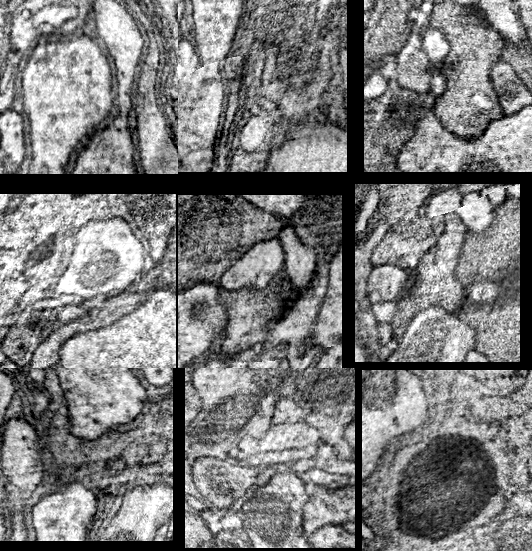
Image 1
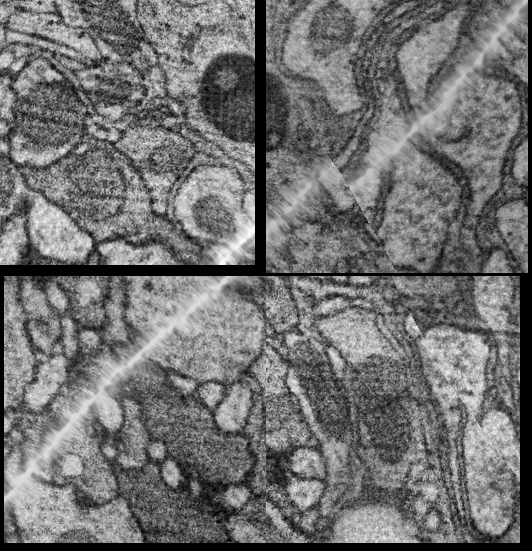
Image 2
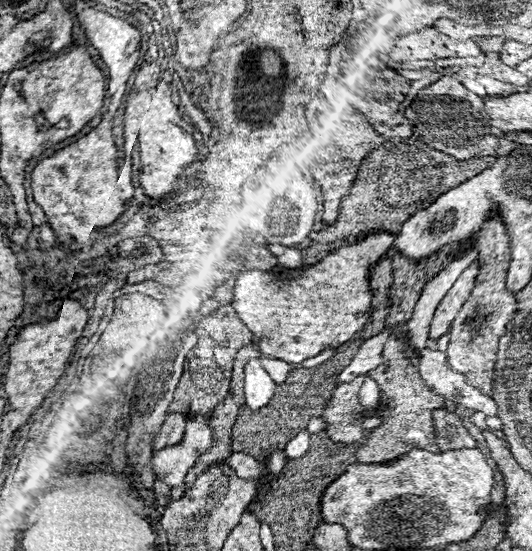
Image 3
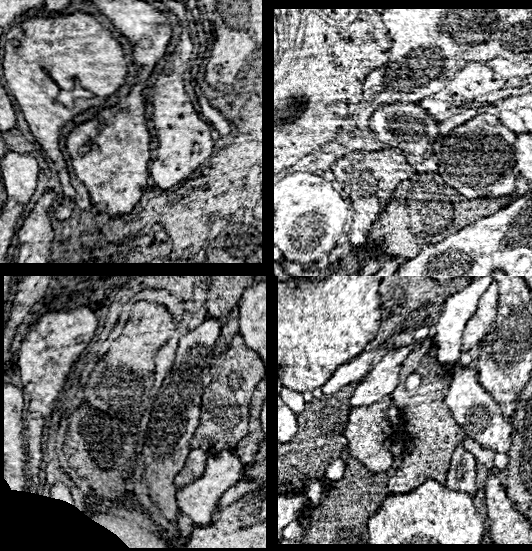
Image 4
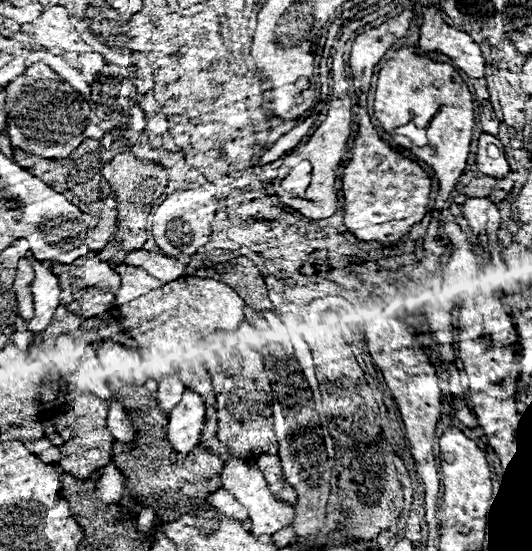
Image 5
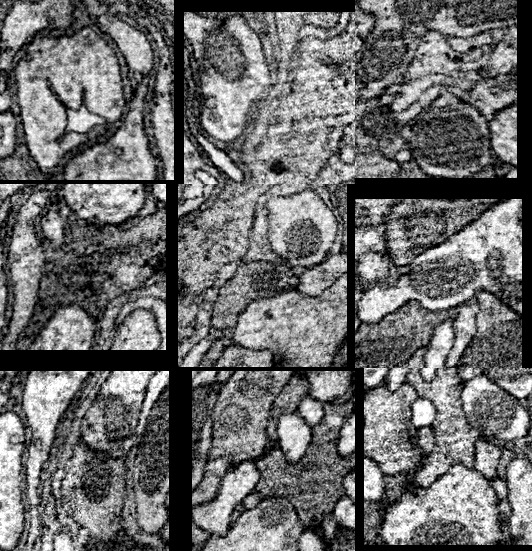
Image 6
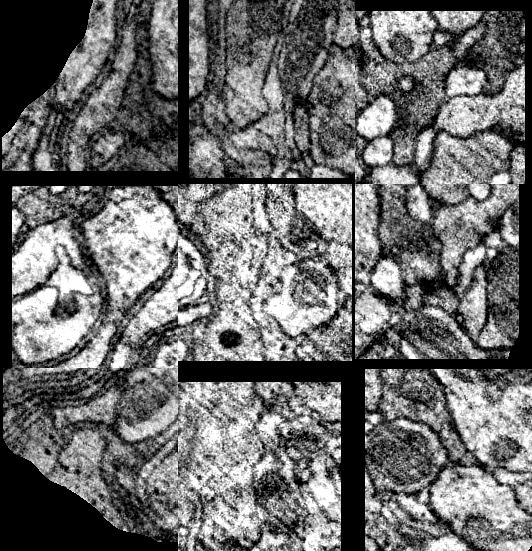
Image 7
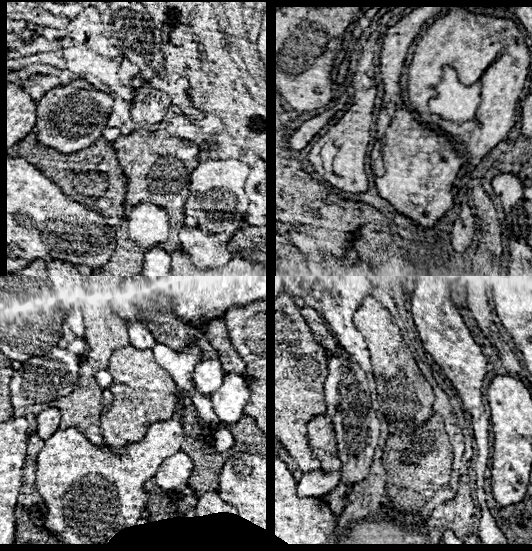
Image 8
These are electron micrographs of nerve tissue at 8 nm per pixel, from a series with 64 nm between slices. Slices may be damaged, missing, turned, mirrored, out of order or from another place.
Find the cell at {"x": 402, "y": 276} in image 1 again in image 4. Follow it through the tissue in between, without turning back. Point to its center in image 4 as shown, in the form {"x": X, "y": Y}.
{"x": 196, "y": 464}

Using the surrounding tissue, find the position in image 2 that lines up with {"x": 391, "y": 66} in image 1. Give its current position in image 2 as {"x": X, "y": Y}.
{"x": 149, "y": 446}

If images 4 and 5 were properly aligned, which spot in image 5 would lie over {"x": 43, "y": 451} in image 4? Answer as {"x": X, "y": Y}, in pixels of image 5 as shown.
{"x": 421, "y": 506}

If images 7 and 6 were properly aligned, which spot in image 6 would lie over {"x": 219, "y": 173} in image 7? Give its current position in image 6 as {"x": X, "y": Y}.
{"x": 151, "y": 266}

